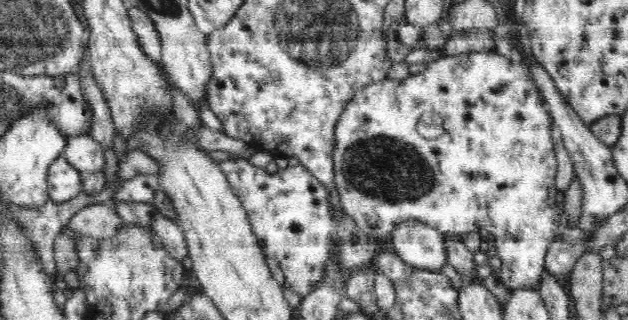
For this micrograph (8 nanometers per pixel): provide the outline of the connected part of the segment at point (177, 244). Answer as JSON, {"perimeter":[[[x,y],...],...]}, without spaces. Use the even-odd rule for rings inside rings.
{"perimeter":[[[156,211],[153,212],[149,226],[161,238],[163,247],[168,251],[169,256],[179,261],[188,257],[186,237],[176,220],[166,218],[159,211]]]}

